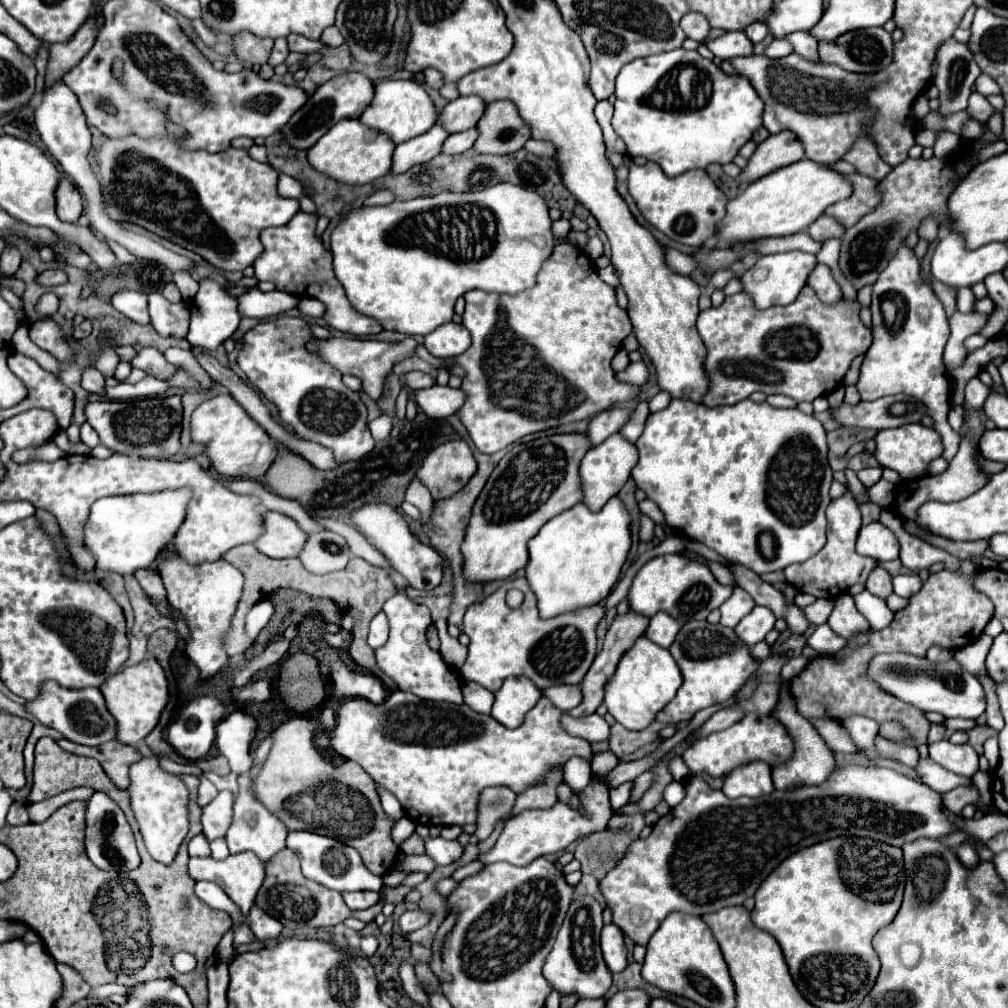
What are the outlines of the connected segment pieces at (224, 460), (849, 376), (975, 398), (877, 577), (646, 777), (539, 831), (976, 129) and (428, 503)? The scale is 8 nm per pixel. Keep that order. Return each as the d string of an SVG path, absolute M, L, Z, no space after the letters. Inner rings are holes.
M222 392L202 402L190 420L192 442L206 446L206 456L212 460L218 474L228 478L260 478L276 458L276 442L254 422L246 410L228 394Z
M858 356L856 360L853 360L850 369L843 380L845 386L856 385L860 374L861 364L862 364L862 356Z
M972 378L968 384L966 384L966 404L970 404L972 408L982 408L986 398L990 394L990 388L984 386L980 382L980 378Z
M876 568L876 570L870 574L870 578L868 578L868 582L866 582L866 588L868 588L874 596L878 596L878 598L886 598L888 594L892 594L890 574L888 574L886 570L882 570L882 568Z
M646 771L645 773L638 776L633 781L633 789L628 804L636 803L642 797L644 792L648 790L648 788L650 788L653 780L654 780L654 774L650 771Z
M590 784L582 794L578 794L580 802L584 804L584 814L580 814L578 810L570 808L568 804L556 802L552 808L548 810L524 810L522 814L518 814L516 818L508 820L500 838L496 840L496 844L478 856L478 860L482 864L492 864L492 862L510 862L514 866L528 866L532 860L544 856L544 854L554 854L560 850L566 850L568 844L572 844L574 840L600 832L606 828L608 820L612 818L612 806L608 800L608 788L604 784Z
M970 119L964 124L961 136L966 139L977 139L983 132L982 124L976 120Z
M412 480L412 484L406 490L406 500L422 512L422 526L426 526L426 522L430 520L430 514L432 514L432 506L434 506L434 500L432 500L430 492L426 490L426 486L420 484L418 480Z

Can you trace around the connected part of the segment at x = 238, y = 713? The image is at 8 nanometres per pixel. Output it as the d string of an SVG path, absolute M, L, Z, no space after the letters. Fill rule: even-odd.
M234 710L218 724L216 746L220 754L228 758L232 772L240 776L246 774L252 766L248 748L254 738L254 732L256 732L256 720L242 710Z

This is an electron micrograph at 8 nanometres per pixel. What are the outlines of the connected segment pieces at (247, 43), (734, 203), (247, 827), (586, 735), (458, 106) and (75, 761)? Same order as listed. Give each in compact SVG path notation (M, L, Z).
M250 32L228 36L232 42L232 52L238 60L250 62L250 64L266 64L268 56L272 52L274 40L272 38L258 38Z
M808 158L794 162L774 174L766 174L766 178L752 182L744 192L740 192L726 206L726 216L718 224L718 240L724 244L750 242L770 236L788 236L800 230L806 230L816 218L820 218L828 206L848 198L852 194L850 180L822 164L816 164Z
M248 776L240 778L240 792L234 804L234 820L228 828L226 834L226 842L232 854L238 852L254 852L262 862L266 862L268 858L272 858L276 852L280 852L286 846L286 836L288 836L288 828L284 826L284 822L280 818L276 818L274 814L270 814L256 798L254 794L254 786L252 780Z
M590 714L584 718L564 716L562 724L572 736L580 736L588 742L606 742L610 738L610 726L598 714Z
M460 96L446 104L444 112L438 116L442 126L450 132L462 132L478 124L478 118L482 118L486 110L486 102L478 96Z
M40 738L36 744L36 762L34 762L34 786L32 792L28 796L30 802L42 802L50 796L56 796L64 790L76 788L76 786L90 786L94 790L100 792L110 792L114 796L114 800L118 802L118 806L124 810L126 818L134 818L132 810L130 810L130 796L128 790L118 790L114 786L114 782L110 782L110 778L106 776L106 772L102 770L102 766L94 760L84 756L74 756L64 752L52 738Z

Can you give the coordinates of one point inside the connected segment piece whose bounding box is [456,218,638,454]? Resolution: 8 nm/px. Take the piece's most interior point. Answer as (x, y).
(539, 359)

